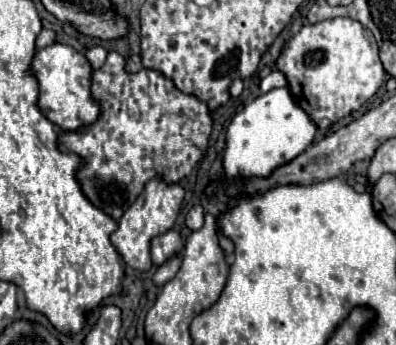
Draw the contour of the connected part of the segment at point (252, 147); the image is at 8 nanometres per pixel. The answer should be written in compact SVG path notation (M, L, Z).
M287 87L271 89L237 113L227 129L227 147L223 153L227 181L269 177L279 165L301 155L313 143L315 131L317 125L305 115L305 111L301 111L301 107L297 107Z

